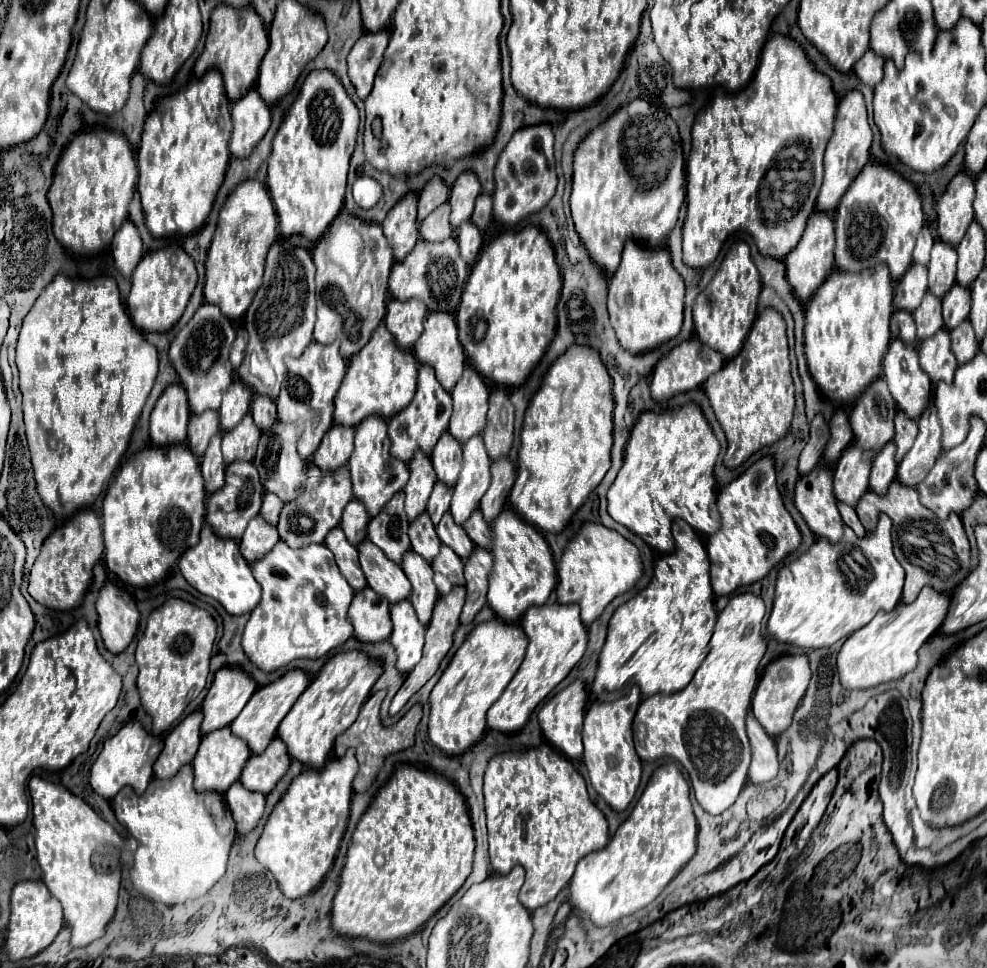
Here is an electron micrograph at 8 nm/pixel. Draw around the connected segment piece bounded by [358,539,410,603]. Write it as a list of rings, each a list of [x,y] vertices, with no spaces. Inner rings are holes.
[[[364,539],[358,545],[358,553],[370,589],[386,597],[390,603],[402,601],[410,595],[410,581],[406,579],[400,565],[390,561],[370,539]]]

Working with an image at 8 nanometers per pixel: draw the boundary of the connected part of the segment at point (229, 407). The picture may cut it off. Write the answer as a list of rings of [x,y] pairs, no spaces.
[[[234,379],[232,385],[226,389],[220,411],[218,411],[222,431],[230,431],[230,429],[234,429],[234,425],[238,425],[238,421],[248,413],[250,401],[252,401],[250,389],[246,389],[246,385],[242,385],[242,381]]]

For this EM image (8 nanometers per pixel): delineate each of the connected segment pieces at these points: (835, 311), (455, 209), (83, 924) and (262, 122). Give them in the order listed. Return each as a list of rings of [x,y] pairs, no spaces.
[[[886,265],[866,273],[834,271],[806,307],[804,349],[808,371],[822,393],[834,401],[854,401],[874,379],[880,377],[882,357],[890,343],[892,279]]]
[[[464,171],[458,175],[450,199],[448,203],[452,205],[452,215],[450,215],[450,223],[454,229],[458,229],[458,225],[462,221],[470,219],[470,213],[474,211],[474,201],[480,195],[480,181],[476,177],[474,171]]]
[[[32,777],[28,791],[32,799],[32,821],[36,829],[36,861],[42,869],[42,881],[50,889],[50,895],[62,905],[64,919],[72,929],[72,945],[86,947],[94,939],[102,937],[108,921],[114,915],[120,887],[120,851],[124,847],[124,841],[104,819],[96,815],[94,809],[90,809],[80,797],[72,795],[66,787],[50,783],[42,777]]]
[[[248,89],[246,97],[232,103],[232,123],[230,153],[234,157],[248,157],[270,127],[270,107],[256,89]]]

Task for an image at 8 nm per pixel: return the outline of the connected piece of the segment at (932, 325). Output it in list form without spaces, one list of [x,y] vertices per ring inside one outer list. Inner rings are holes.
[[[930,291],[922,299],[922,305],[914,311],[914,321],[918,327],[918,339],[926,339],[944,327],[942,323],[942,299],[934,297]]]

